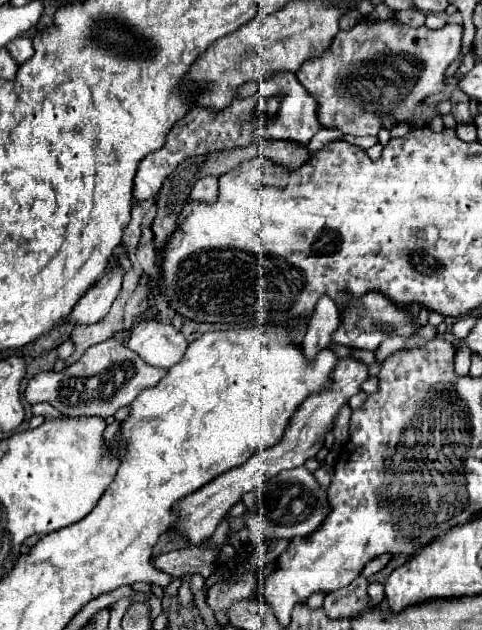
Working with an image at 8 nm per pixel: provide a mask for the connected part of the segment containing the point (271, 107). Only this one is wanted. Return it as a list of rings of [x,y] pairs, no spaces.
[[[283,72],[273,80],[265,80],[259,84],[259,90],[251,98],[233,100],[223,112],[205,112],[201,108],[191,108],[181,122],[171,128],[163,148],[147,154],[137,168],[133,180],[133,200],[143,202],[153,198],[165,178],[181,164],[185,158],[203,156],[211,152],[223,152],[239,146],[249,146],[255,140],[289,140],[297,144],[307,144],[317,132],[321,124],[317,120],[317,102],[303,84],[291,72]]]

